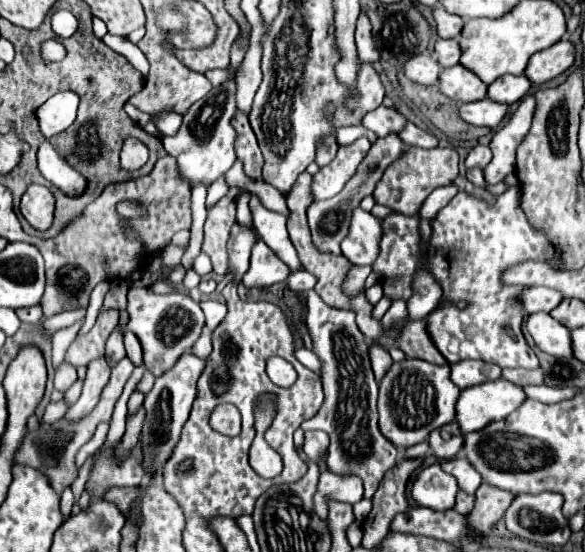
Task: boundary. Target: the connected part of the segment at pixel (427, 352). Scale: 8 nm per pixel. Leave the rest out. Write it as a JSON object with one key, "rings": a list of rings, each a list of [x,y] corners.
{"rings":[[[422,320],[408,322],[402,328],[398,338],[390,340],[384,336],[378,340],[378,344],[386,350],[400,348],[408,358],[420,358],[420,360],[426,360],[430,364],[446,364],[442,354],[438,354],[438,350],[434,350],[430,336],[426,336],[426,326],[422,326]]]}

